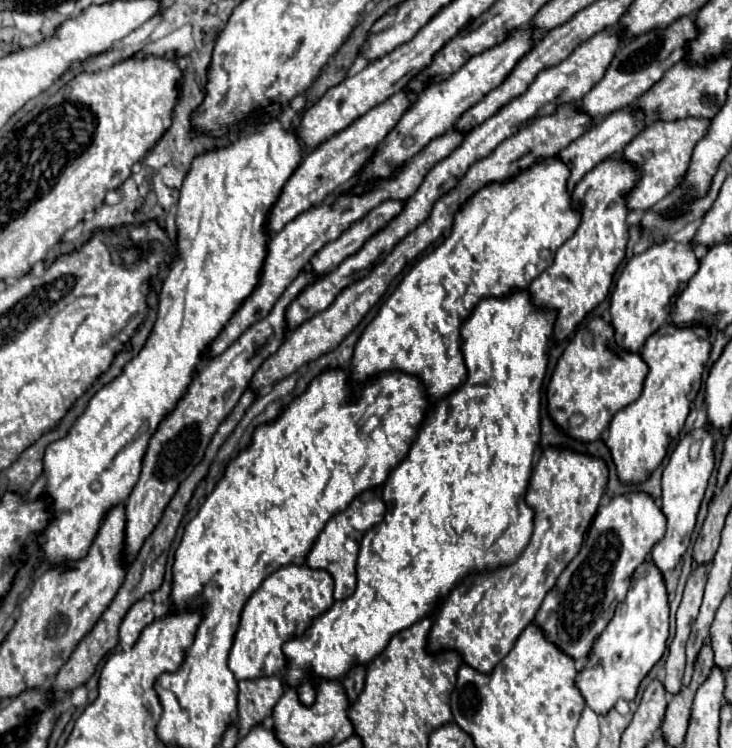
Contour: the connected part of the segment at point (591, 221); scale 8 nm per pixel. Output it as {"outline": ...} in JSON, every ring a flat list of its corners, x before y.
{"outline":[[617,155,601,161,577,183,573,197,583,203,581,225,575,235,559,247,553,265,529,285,531,301,535,305,557,311,555,339,565,339,577,327,577,323,609,295,613,275,625,257,625,247,629,241,627,197,639,179,641,169,623,159,623,155]]}

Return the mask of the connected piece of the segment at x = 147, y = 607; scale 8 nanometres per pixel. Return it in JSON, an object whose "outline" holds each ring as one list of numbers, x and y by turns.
{"outline":[[149,597,137,601,137,603,127,611,127,615,123,617,123,623,121,623,121,629,119,629,119,639,121,639,123,643,127,643,127,645,133,645,133,643,139,639,143,627,149,625,153,619,155,619,153,601,151,601]]}

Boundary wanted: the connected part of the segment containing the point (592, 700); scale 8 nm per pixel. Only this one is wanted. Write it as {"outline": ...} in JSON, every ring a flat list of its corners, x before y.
{"outline":[[641,563,631,577,631,587,615,609,613,619,603,629,593,645,591,657,579,671,577,687,585,697,585,703,595,713,607,713,617,699,635,699,639,683,653,669,653,665,663,657,669,637,669,603,663,573,651,563]]}

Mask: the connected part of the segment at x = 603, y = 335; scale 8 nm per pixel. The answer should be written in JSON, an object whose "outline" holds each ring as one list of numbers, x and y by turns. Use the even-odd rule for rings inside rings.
{"outline":[[593,317,585,327,575,331,575,337,563,351,563,355,555,367,555,373,549,381,549,387,547,387,549,415,573,439,579,439,579,441,599,439,601,433,605,431,605,427,609,425,609,421,613,419,613,415,617,411,621,411,623,407,627,407,629,403,633,403,635,399,639,399,639,395,643,391,643,379,647,377,647,363,643,361,643,357,639,353,621,349,615,341,609,341,613,335,615,335,615,331,613,331,611,323,607,323,603,317]]}

